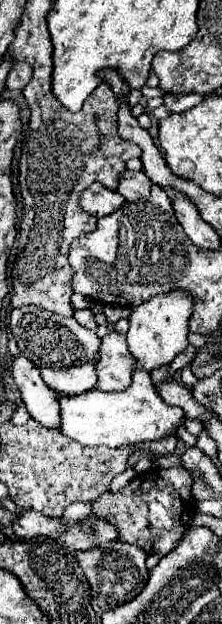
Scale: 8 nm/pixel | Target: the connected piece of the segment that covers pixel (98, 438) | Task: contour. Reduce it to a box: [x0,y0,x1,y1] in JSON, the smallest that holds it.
[55,370,185,448]

